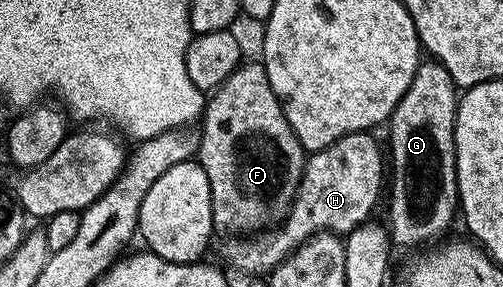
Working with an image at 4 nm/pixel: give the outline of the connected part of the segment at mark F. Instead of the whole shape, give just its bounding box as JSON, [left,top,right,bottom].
[197,60,305,235]

